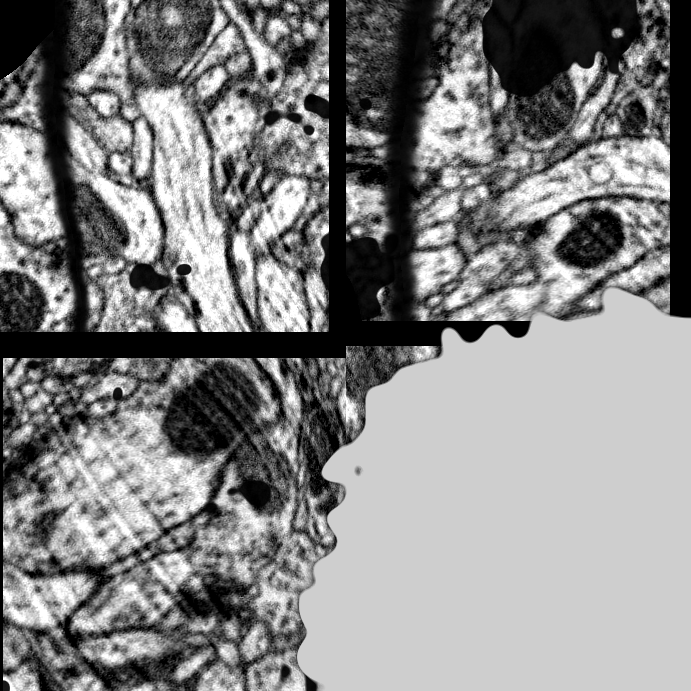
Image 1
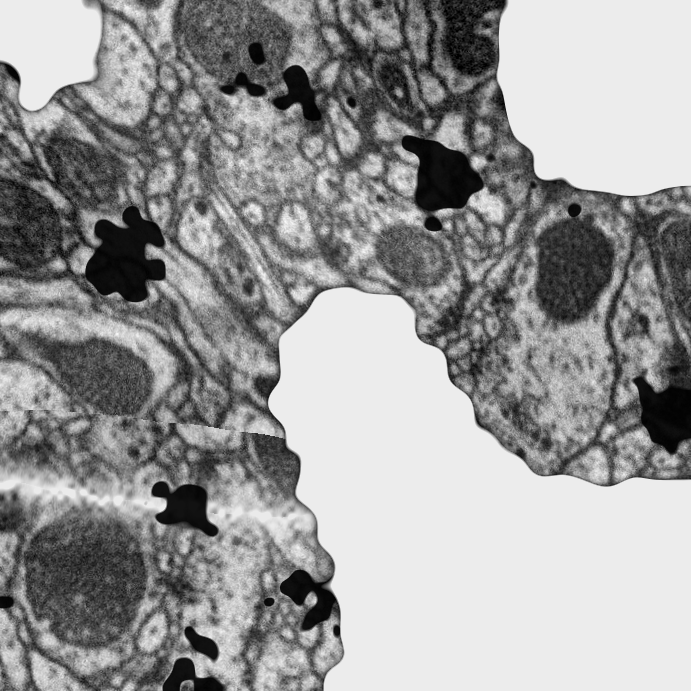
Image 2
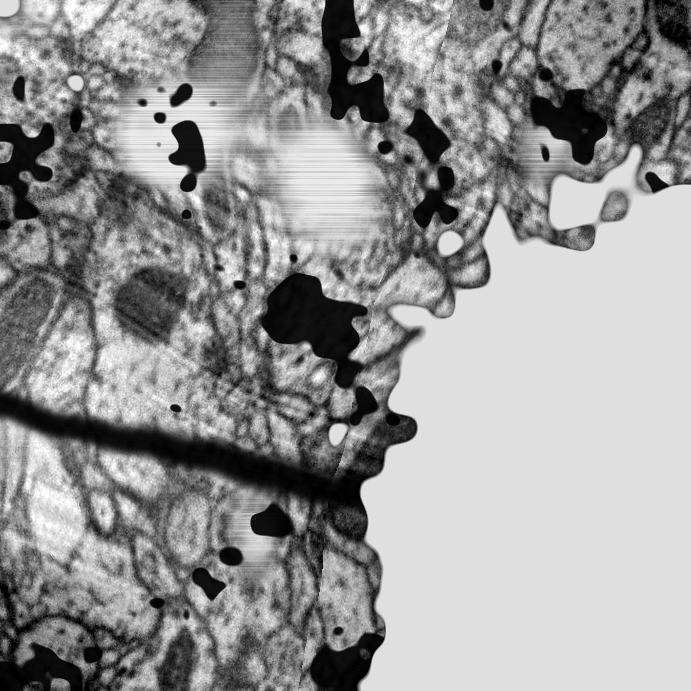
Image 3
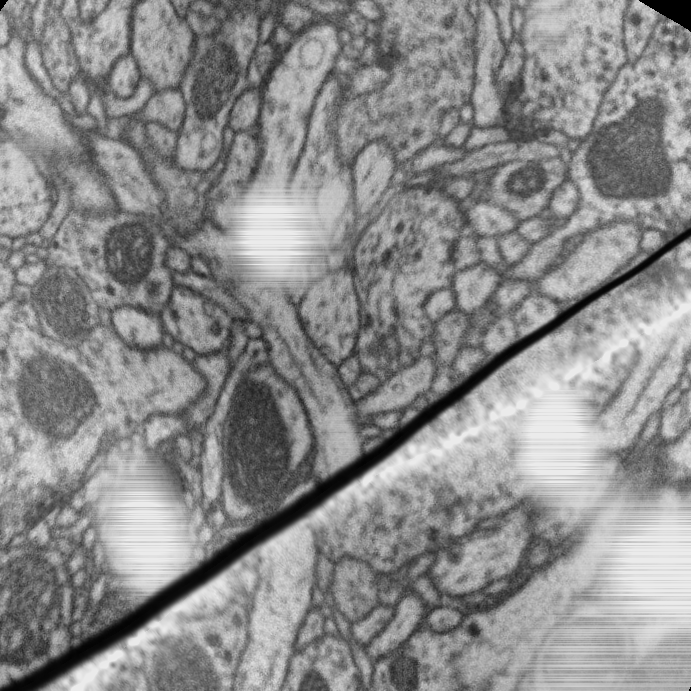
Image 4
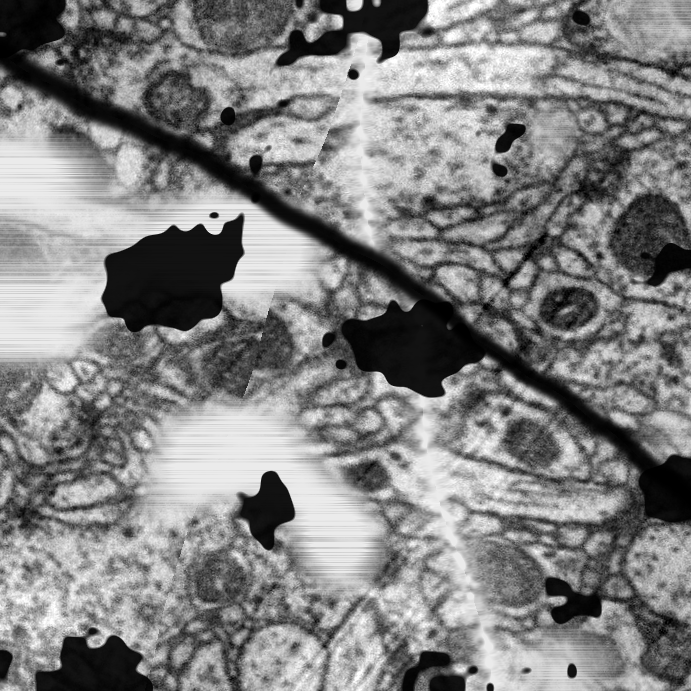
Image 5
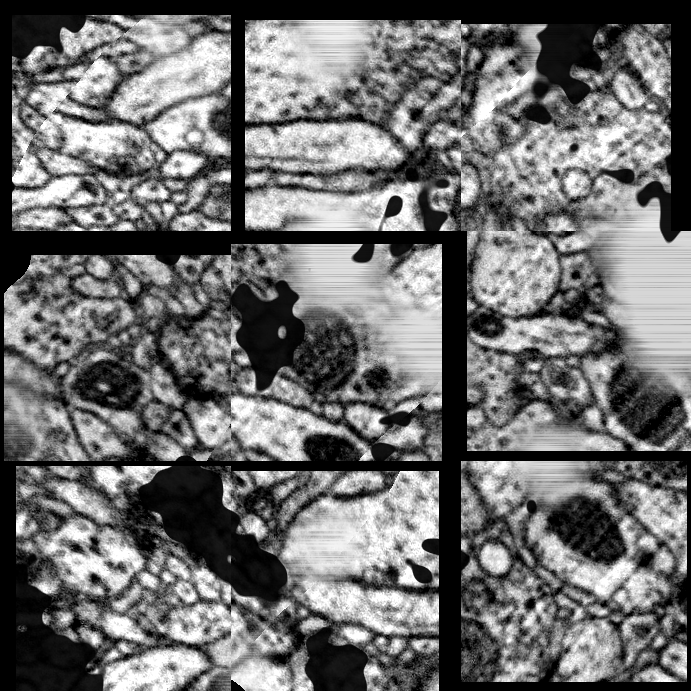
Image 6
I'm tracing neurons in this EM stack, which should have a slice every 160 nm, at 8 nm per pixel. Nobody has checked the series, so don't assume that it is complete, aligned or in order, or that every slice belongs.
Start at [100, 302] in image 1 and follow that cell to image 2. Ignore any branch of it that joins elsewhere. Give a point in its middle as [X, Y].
[123, 436]

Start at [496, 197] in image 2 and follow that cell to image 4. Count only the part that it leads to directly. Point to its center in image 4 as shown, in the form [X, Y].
[534, 316]

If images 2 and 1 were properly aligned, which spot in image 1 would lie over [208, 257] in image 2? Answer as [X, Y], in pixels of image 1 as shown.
[215, 154]

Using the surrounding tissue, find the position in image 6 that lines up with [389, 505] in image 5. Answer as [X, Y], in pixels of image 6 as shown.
[307, 420]

